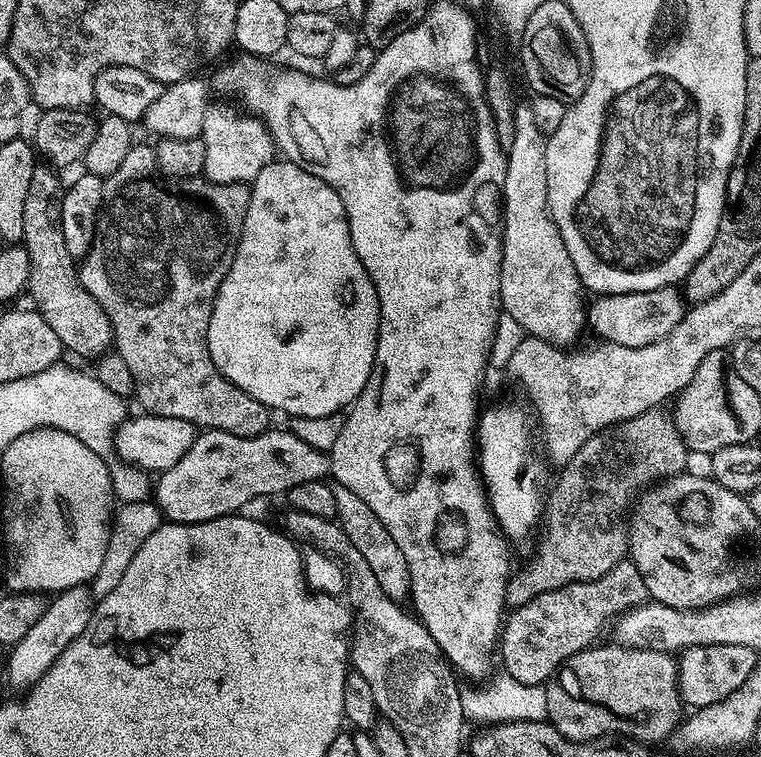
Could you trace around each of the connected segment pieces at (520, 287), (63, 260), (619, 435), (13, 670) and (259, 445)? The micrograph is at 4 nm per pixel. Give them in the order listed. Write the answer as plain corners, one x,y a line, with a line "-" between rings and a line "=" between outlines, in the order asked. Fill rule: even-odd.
517,103
512,109
512,141
506,144
506,174
502,193
502,266
500,267
500,307
503,315
514,318
518,326
530,336
537,336
551,344
571,345
586,328
586,299
578,270
570,262
570,250
562,242
562,234
548,211
546,186
546,138
534,124
534,114
527,103
=
37,166
34,170
34,177
31,178
29,193
26,194
25,225
23,226
23,245
28,251
28,257
31,260
31,274
28,282
28,292
32,294
35,311
40,312
42,318
46,320
47,325
58,334
61,339
61,346
64,350
73,352
76,356
96,356
100,358
113,347
112,327
110,318
106,318
106,310
82,286
77,261
66,250
66,234
62,234
62,184
56,176
57,173
48,166
=
652,408
649,412
623,420
621,424
613,424
591,436
561,467
564,469
560,472
560,481
552,496
550,492
546,500
548,529
544,532
540,553
525,572
520,572
517,576
515,573
508,581
507,599
511,607
520,608
538,594
558,590
567,584
602,578
602,574
614,570
614,566
622,563
630,552
628,507
632,504
632,495
640,491
643,493
653,482
664,482
681,475
687,469
684,467
688,464
688,456
690,457
690,449
685,446
675,419
669,413
667,416
660,408
=
87,587
71,588
65,592
55,593
47,601
45,610
34,626
27,631
26,636
17,644
11,645
8,656
8,680
16,688
27,690
37,684
50,666
86,630
92,617
94,597
=
204,430
174,466
159,473
154,484
154,503
159,508
161,517
174,524
197,524
210,522
219,516
231,516
247,509
244,507
259,496
276,496
279,492
281,495
287,493
289,488
298,486
298,482
306,482
310,476
308,472
304,472
304,464
308,468
314,467
314,457
313,448
301,444
299,438
287,430
269,430
254,438

